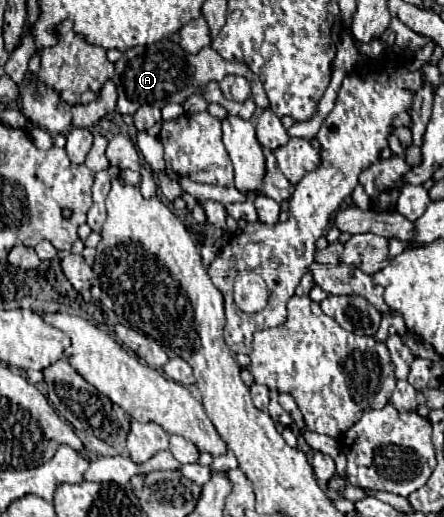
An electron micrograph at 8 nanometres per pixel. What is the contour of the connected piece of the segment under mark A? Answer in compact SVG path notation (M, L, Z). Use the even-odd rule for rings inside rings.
M158 41L148 47L132 47L124 53L120 61L116 61L116 87L118 87L118 103L116 111L120 115L134 115L134 111L142 105L164 107L166 103L184 103L192 93L202 89L210 81L222 81L226 73L242 75L250 81L254 91L254 103L258 109L268 109L268 97L264 93L262 81L244 65L236 61L224 61L212 47L204 47L200 53L190 55L178 43Z

